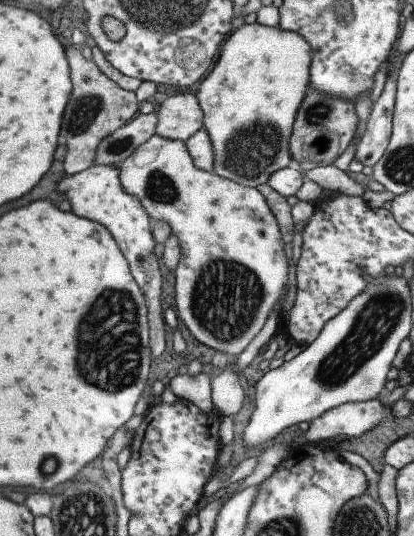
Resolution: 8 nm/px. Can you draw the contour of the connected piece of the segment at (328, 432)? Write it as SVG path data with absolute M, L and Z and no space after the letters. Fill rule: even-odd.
M380 399L342 404L312 420L304 436L308 443L325 442L340 433L360 437L383 422L388 412L392 412L392 407L382 405Z

